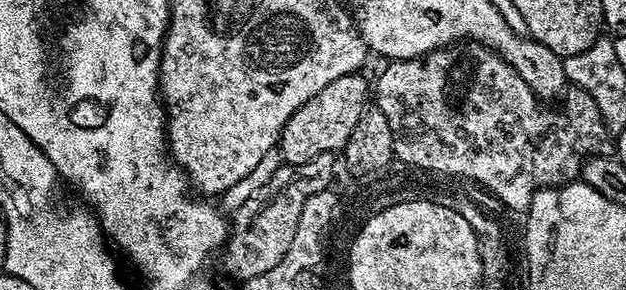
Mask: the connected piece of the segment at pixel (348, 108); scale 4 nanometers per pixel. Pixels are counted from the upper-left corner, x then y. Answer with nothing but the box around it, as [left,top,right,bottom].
[278,72,372,165]

